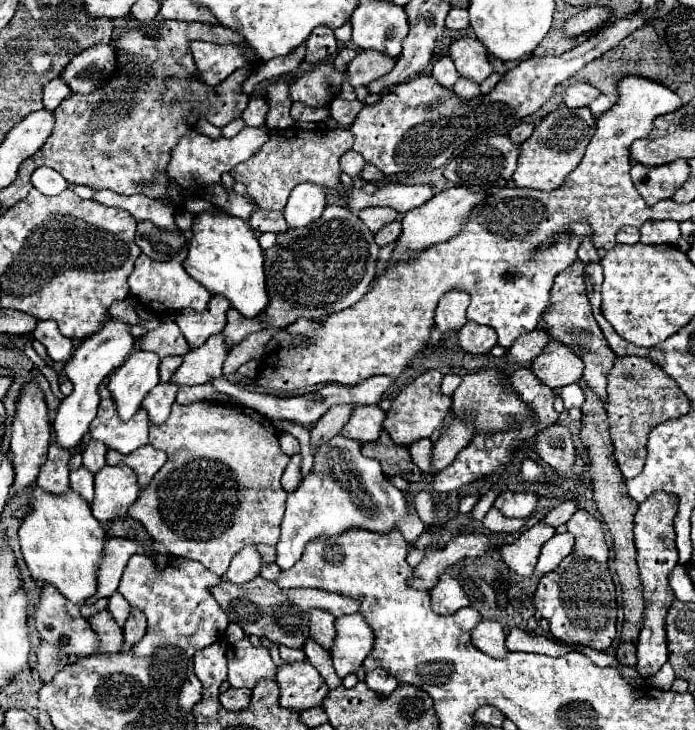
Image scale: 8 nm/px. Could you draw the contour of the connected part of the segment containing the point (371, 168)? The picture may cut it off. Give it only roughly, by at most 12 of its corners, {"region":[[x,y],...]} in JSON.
{"region":[[365,163],[361,179],[377,183],[383,181],[383,175],[375,165]]}

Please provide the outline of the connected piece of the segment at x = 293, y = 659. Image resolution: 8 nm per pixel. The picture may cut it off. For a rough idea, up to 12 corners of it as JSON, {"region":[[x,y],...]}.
{"region":[[279,647],[285,663],[299,663],[305,659],[303,649]]}

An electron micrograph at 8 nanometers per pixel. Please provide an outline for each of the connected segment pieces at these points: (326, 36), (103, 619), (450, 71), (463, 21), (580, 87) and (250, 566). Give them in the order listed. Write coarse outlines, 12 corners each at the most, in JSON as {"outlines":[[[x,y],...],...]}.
{"outlines":[[[317,27],[309,35],[307,59],[319,63],[337,53],[333,31]],[[107,611],[89,619],[99,653],[119,653],[123,629]],[[451,57],[435,61],[431,77],[447,89],[459,79]],[[467,9],[449,11],[445,25],[449,29],[469,27]],[[575,83],[565,93],[567,107],[587,107],[601,95],[589,83]],[[255,545],[233,557],[225,579],[235,585],[259,577],[263,561]]]}

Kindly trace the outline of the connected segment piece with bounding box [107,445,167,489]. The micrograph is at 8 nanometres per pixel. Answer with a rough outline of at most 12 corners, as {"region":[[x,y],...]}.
{"region":[[151,445],[129,455],[107,451],[107,465],[123,463],[139,477],[139,489],[153,481],[167,455]]}

